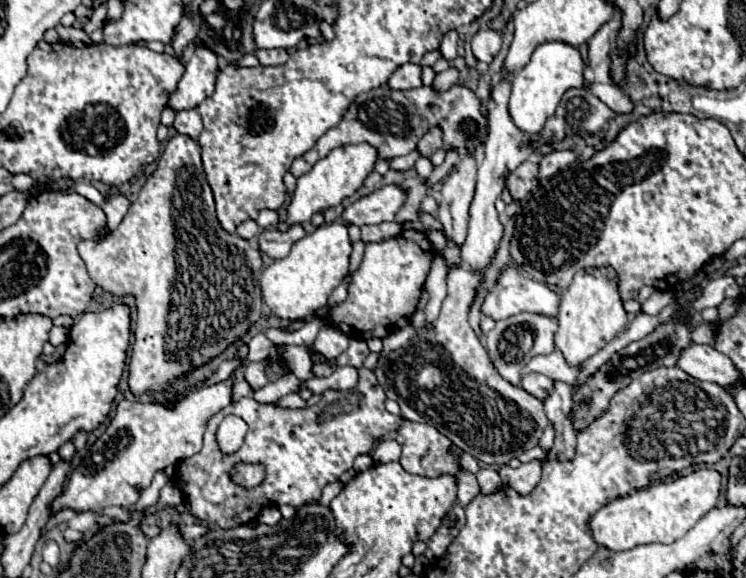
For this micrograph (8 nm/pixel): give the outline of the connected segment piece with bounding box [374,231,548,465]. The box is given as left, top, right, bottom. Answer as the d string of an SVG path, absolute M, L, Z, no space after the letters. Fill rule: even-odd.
M430 231L428 239L436 249L444 249L448 269L448 295L442 303L440 317L434 321L434 331L416 333L408 345L380 359L374 373L382 383L388 399L400 405L404 419L428 423L446 435L454 445L488 465L504 465L514 457L536 447L548 421L542 401L504 381L488 359L476 333L468 323L468 313L482 277L460 267L460 249L448 247L440 231Z

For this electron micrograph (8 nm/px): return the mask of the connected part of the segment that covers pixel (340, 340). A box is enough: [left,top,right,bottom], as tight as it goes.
[314,325,348,359]

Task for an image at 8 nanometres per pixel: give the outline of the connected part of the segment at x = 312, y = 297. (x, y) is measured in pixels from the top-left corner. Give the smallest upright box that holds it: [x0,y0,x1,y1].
[260,221,352,319]

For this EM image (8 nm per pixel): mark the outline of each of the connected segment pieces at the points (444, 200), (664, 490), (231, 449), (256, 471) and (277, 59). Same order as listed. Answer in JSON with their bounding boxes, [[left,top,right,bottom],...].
[[438,153,476,245],[590,469,722,551],[216,415,246,455],[232,463,264,487],[256,49,288,65]]

